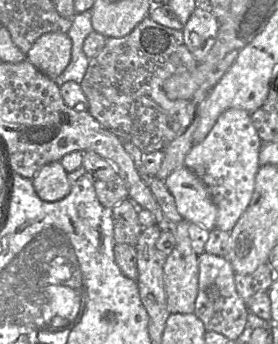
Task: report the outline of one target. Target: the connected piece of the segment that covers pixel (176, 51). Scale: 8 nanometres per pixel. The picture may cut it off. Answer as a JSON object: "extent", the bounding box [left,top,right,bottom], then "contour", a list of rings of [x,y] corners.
{"extent":[80,16,198,154],"contour":[[[146,16],[127,36],[107,38],[102,51],[90,59],[80,83],[89,103],[88,112],[122,142],[133,143],[144,154],[164,150],[184,132],[191,117],[187,112],[189,100],[170,100],[165,94],[163,84],[174,74],[194,71],[197,65],[198,62],[184,43],[183,31],[165,27]]]}

